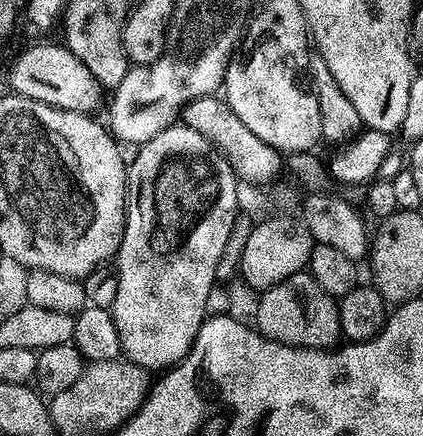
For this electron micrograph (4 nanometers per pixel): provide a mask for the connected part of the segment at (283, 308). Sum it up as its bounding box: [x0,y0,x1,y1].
[253,272,340,351]

